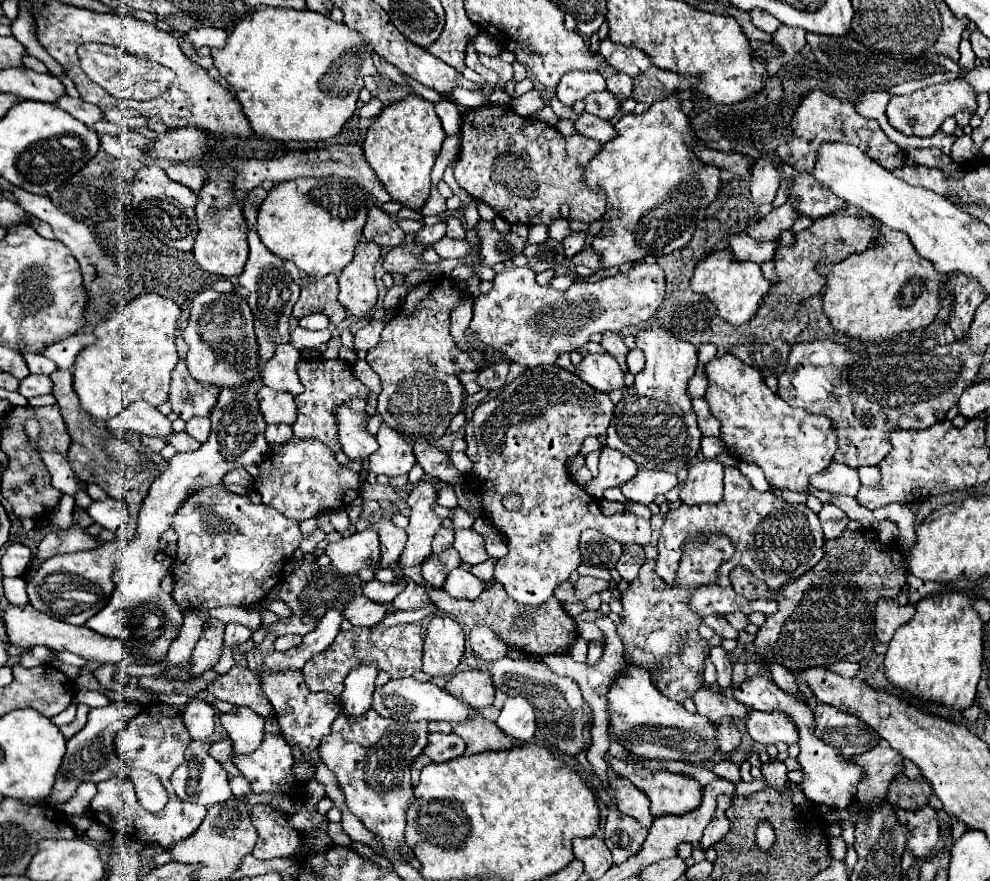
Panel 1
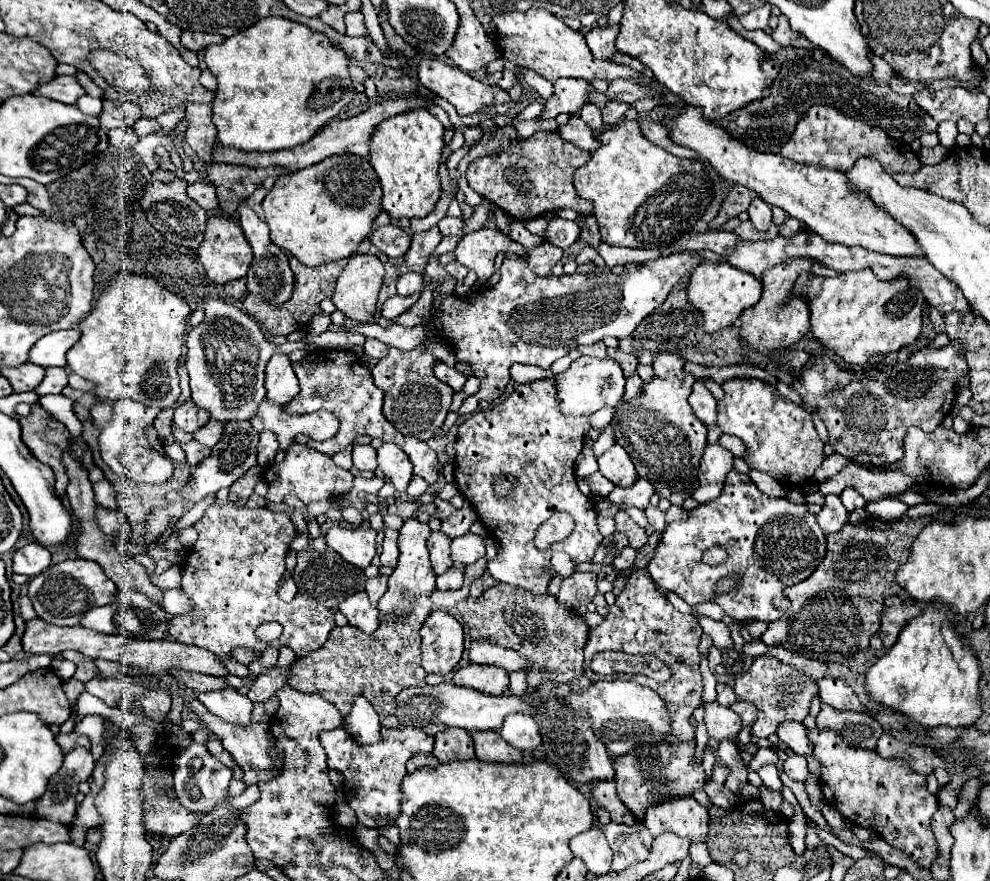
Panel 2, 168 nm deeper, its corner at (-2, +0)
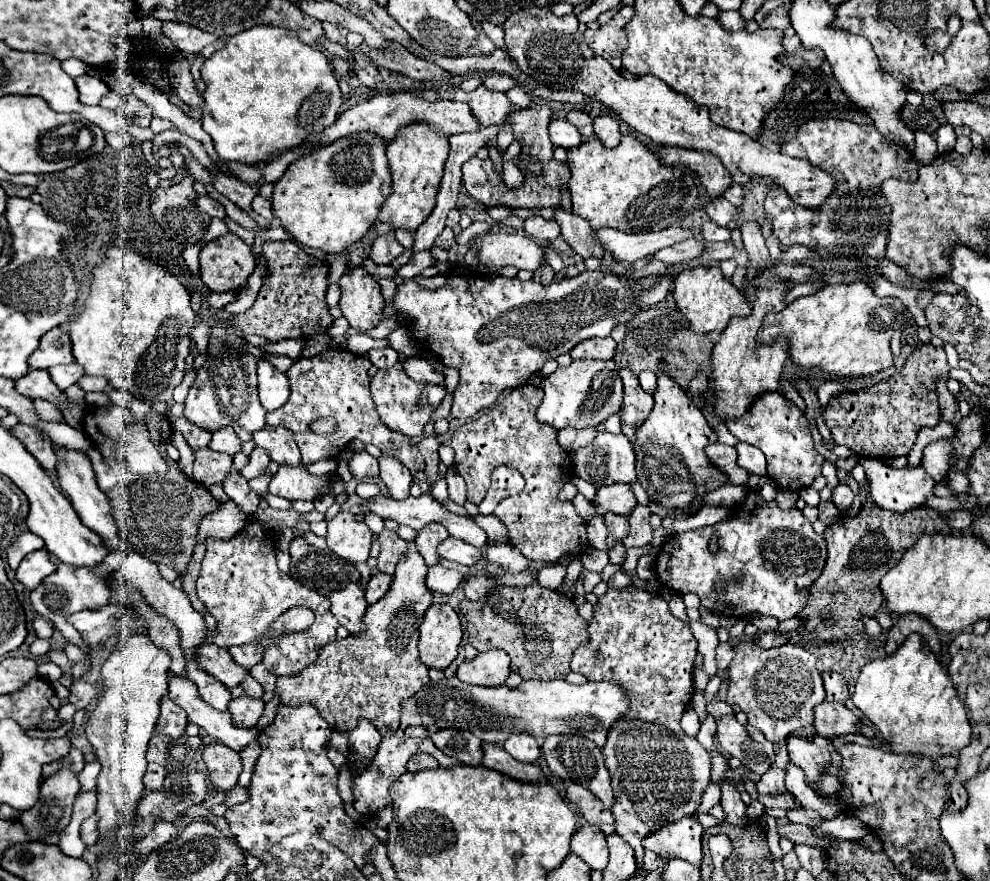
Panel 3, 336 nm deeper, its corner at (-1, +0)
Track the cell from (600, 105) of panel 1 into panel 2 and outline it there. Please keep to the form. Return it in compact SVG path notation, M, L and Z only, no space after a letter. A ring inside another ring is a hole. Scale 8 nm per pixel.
M583 105L579 117L593 129L593 131L601 131L603 129L603 121L601 121L601 109L595 105Z

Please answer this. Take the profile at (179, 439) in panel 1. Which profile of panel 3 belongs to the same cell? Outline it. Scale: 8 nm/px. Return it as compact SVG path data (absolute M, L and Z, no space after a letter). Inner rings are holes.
M208 447L194 451L194 479L204 485L212 487L214 483L222 483L232 469L232 457L228 453L216 453Z

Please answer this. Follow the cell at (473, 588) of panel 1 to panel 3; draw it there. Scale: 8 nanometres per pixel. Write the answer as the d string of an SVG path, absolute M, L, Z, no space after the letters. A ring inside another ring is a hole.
M434 565L428 569L428 577L426 577L426 585L430 591L436 591L436 593L444 593L444 595L450 595L452 591L456 591L456 587L464 581L462 573L458 571L452 571L452 569L446 569L442 565Z

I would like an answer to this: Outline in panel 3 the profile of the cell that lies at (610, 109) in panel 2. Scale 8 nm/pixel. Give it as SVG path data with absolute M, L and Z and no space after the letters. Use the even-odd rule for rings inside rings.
M600 115L594 119L594 129L596 129L596 137L608 145L608 147L614 147L616 143L620 143L620 127L618 127L618 121L610 115Z

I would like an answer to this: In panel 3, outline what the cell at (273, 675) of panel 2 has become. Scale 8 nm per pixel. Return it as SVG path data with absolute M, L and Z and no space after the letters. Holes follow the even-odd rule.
M242 695L242 697L230 701L230 713L232 713L232 719L238 727L256 725L262 711L264 711L264 699L262 697L254 699L254 697Z

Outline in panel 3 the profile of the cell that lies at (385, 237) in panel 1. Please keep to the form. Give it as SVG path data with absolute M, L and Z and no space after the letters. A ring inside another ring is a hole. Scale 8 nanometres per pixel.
M386 233L380 235L374 243L372 243L372 251L370 251L370 259L378 265L390 265L400 253L404 251L404 247L396 241L394 233Z

